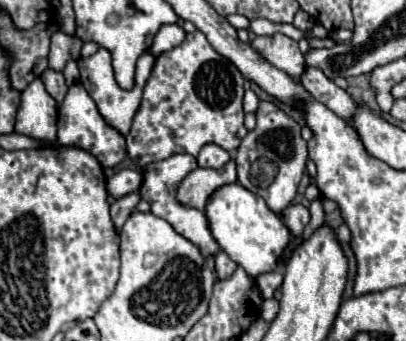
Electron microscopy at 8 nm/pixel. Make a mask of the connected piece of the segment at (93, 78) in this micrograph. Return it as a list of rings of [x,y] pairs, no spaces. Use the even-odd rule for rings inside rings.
[[[100,47],[92,57],[88,59],[80,59],[78,61],[78,67],[80,67],[80,83],[88,89],[90,97],[96,101],[102,117],[116,129],[120,129],[122,135],[128,133],[130,125],[132,125],[132,119],[140,107],[140,101],[142,101],[142,91],[144,91],[144,85],[150,77],[150,71],[152,71],[152,65],[154,65],[154,57],[146,51],[144,55],[140,55],[138,63],[136,63],[136,87],[132,91],[124,91],[118,87],[116,79],[114,79],[114,71],[112,71],[112,57],[110,57],[110,51]]]

